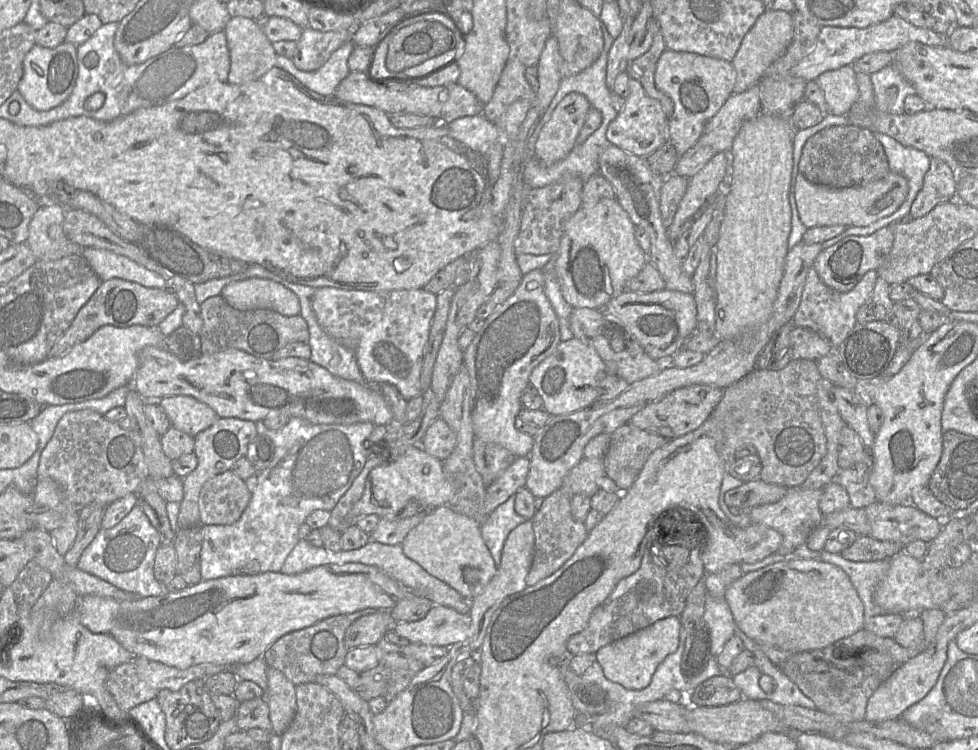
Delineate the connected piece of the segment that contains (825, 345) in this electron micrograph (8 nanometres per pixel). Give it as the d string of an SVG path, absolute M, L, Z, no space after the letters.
M794 327L790 332L792 360L816 361L832 352L833 346L824 337L809 328Z

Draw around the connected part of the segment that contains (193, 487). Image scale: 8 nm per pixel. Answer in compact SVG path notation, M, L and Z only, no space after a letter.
M218 418L213 425L194 437L193 453L197 457L197 467L183 479L184 497L180 502L178 528L186 529L201 524L199 514L199 494L210 478L231 470L233 465L246 455L248 444L258 435L255 422L238 418Z

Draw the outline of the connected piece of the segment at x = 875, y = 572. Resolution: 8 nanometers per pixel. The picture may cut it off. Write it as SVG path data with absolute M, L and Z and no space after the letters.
M821 551L820 561L833 564L842 569L864 606L864 620L882 613L874 602L874 591L890 567L890 559L873 562L846 560L840 554Z

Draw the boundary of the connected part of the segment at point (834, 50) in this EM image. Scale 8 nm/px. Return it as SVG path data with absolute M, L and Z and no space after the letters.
M895 14L883 22L865 28L822 26L812 51L789 70L789 75L803 78L807 82L813 81L823 72L853 65L865 54L880 51L893 52L907 42L943 47L948 45L948 37L937 34L931 29L918 27Z

